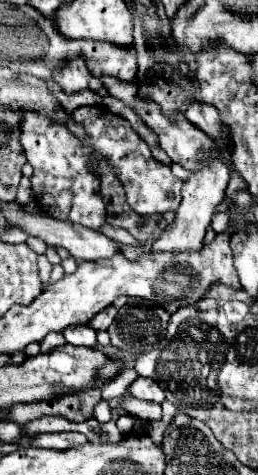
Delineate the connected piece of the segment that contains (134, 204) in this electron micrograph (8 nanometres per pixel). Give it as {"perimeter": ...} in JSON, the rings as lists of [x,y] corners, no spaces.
{"perimeter":[[[82,106],[72,112],[72,118],[82,124],[90,136],[90,146],[102,154],[108,156],[114,172],[122,180],[123,188],[126,192],[127,203],[138,214],[164,214],[168,210],[176,210],[182,196],[182,180],[178,180],[172,172],[170,166],[164,162],[158,162],[152,154],[146,142],[134,132],[128,120],[122,116],[112,114],[104,106]]]}

